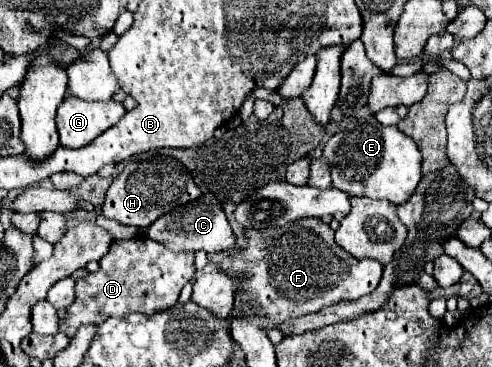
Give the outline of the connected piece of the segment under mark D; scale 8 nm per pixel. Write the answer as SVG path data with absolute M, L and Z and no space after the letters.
M138 235L130 241L114 241L110 251L100 259L100 269L76 281L76 299L66 309L66 333L74 337L82 323L104 323L108 317L124 317L128 313L152 315L174 307L182 287L194 277L194 253L172 253L164 245Z

